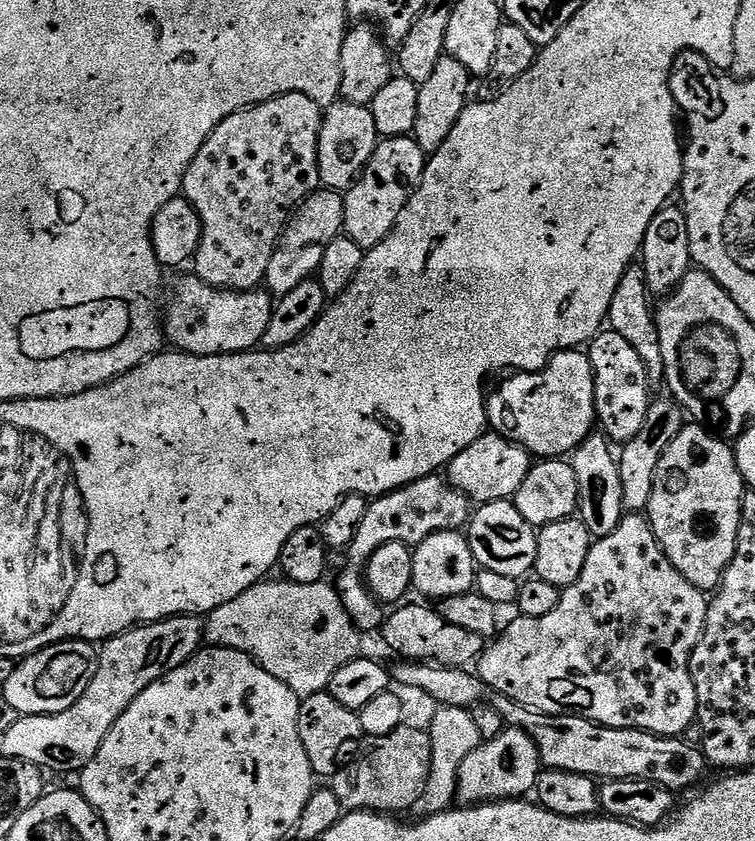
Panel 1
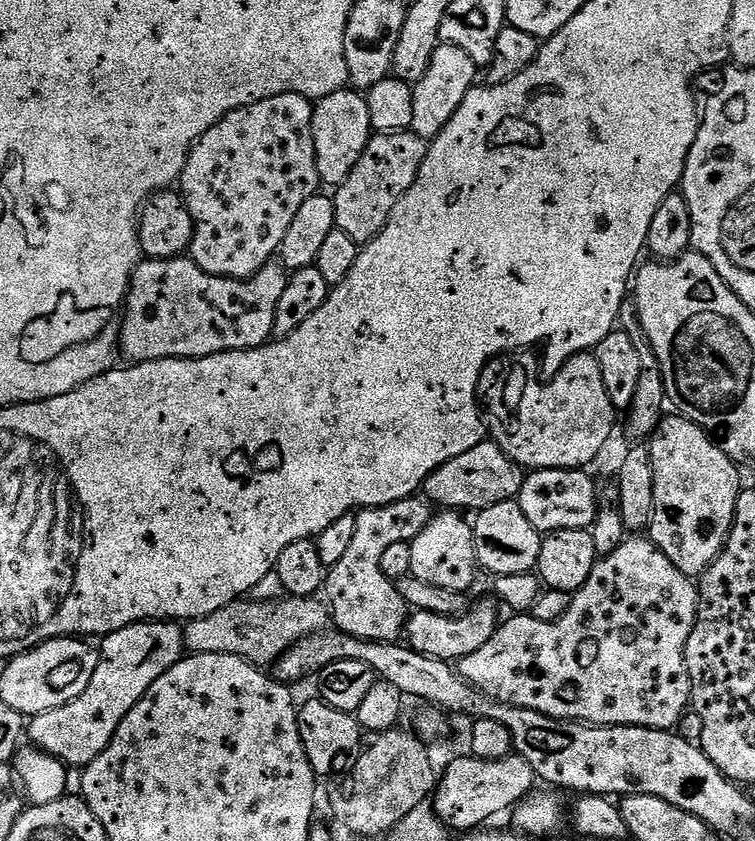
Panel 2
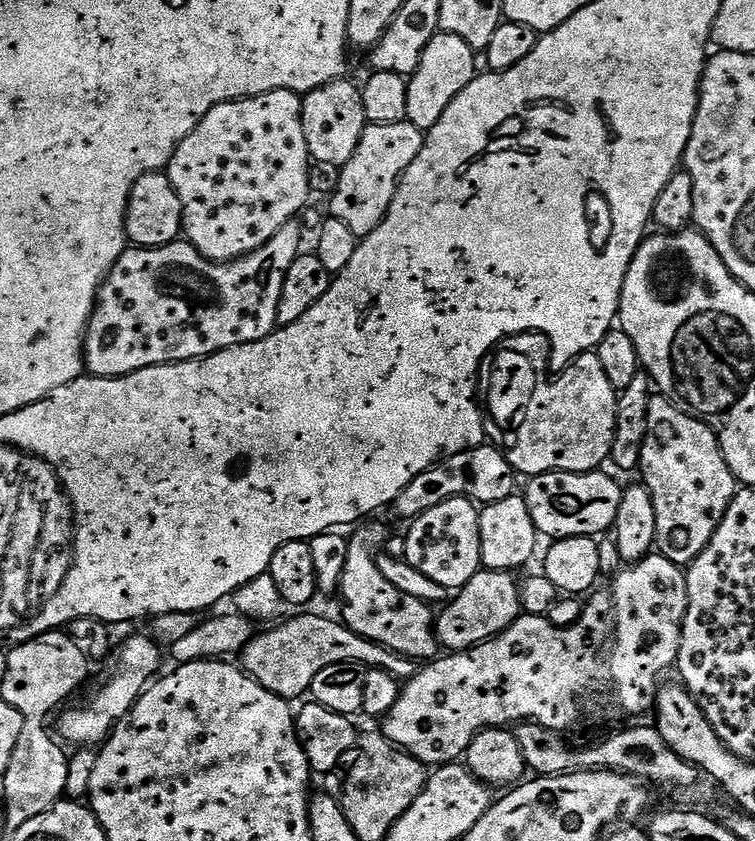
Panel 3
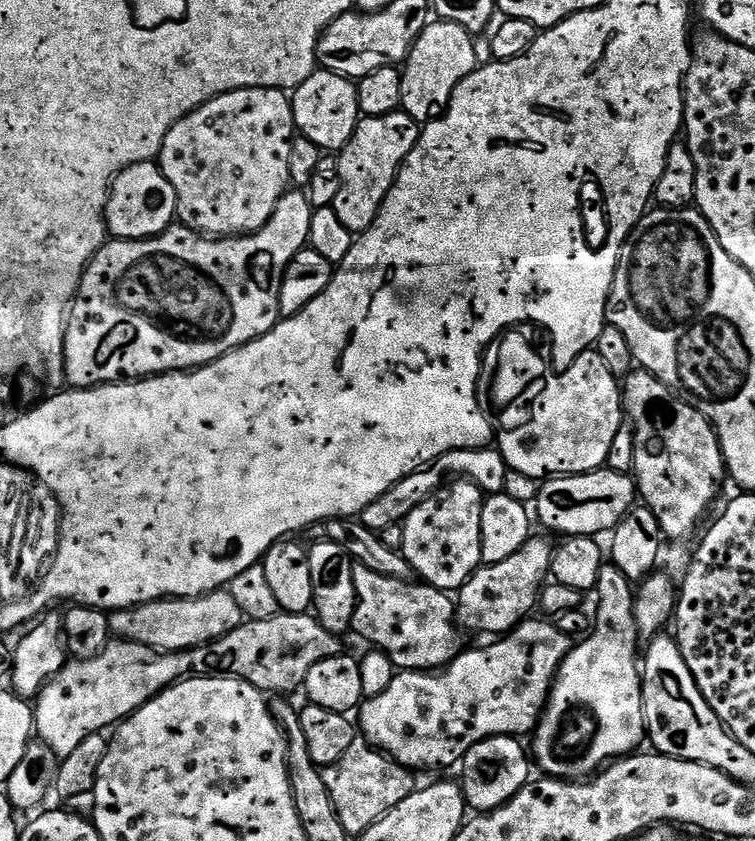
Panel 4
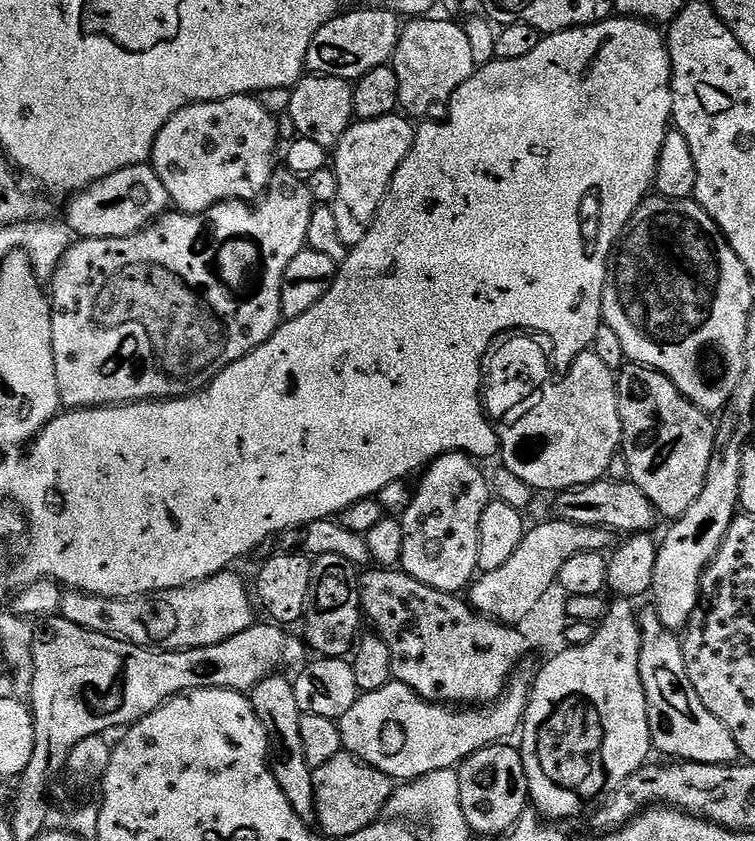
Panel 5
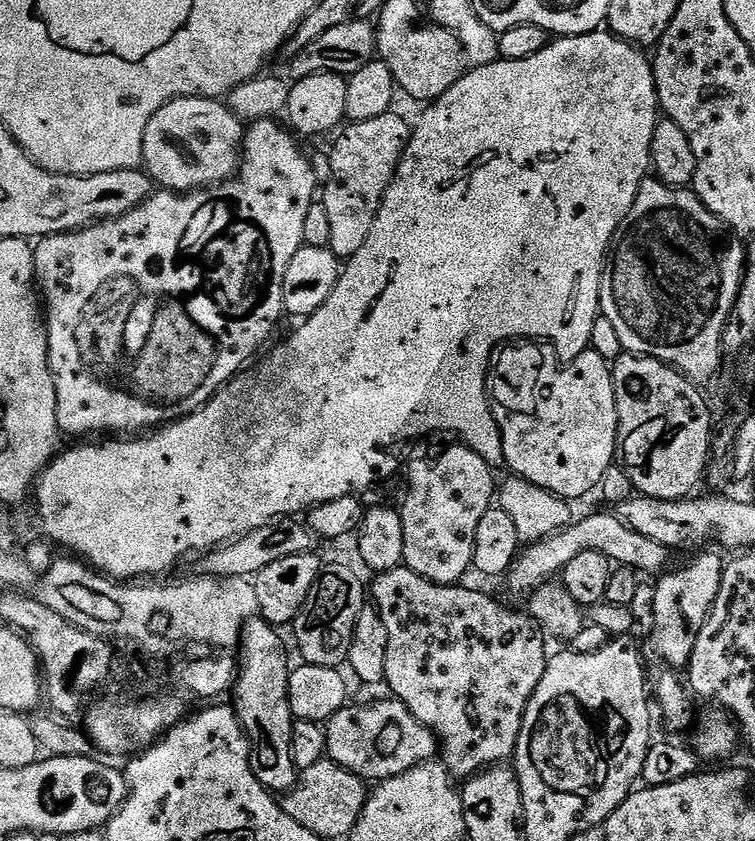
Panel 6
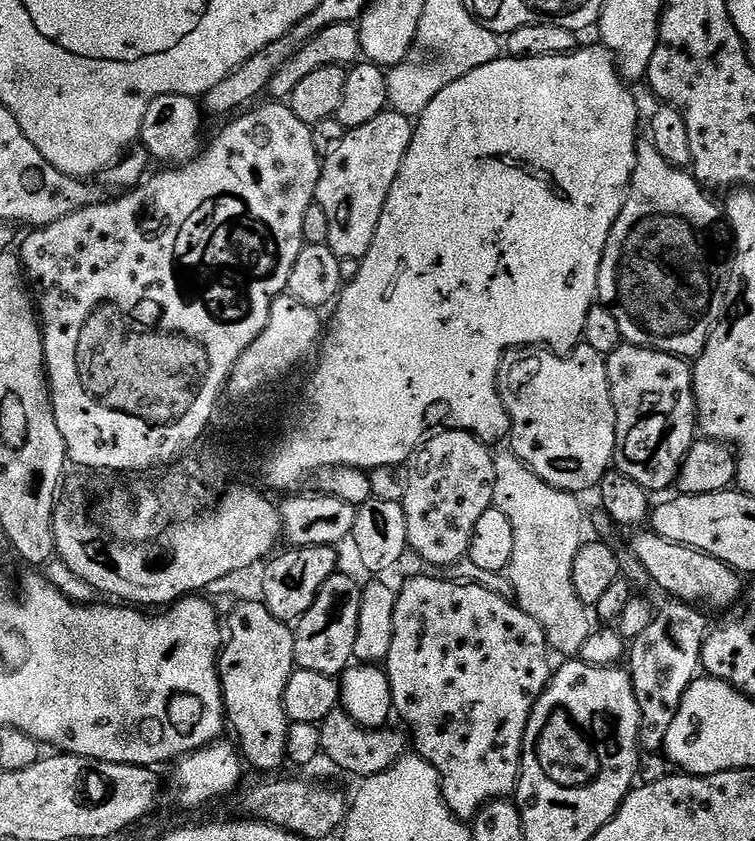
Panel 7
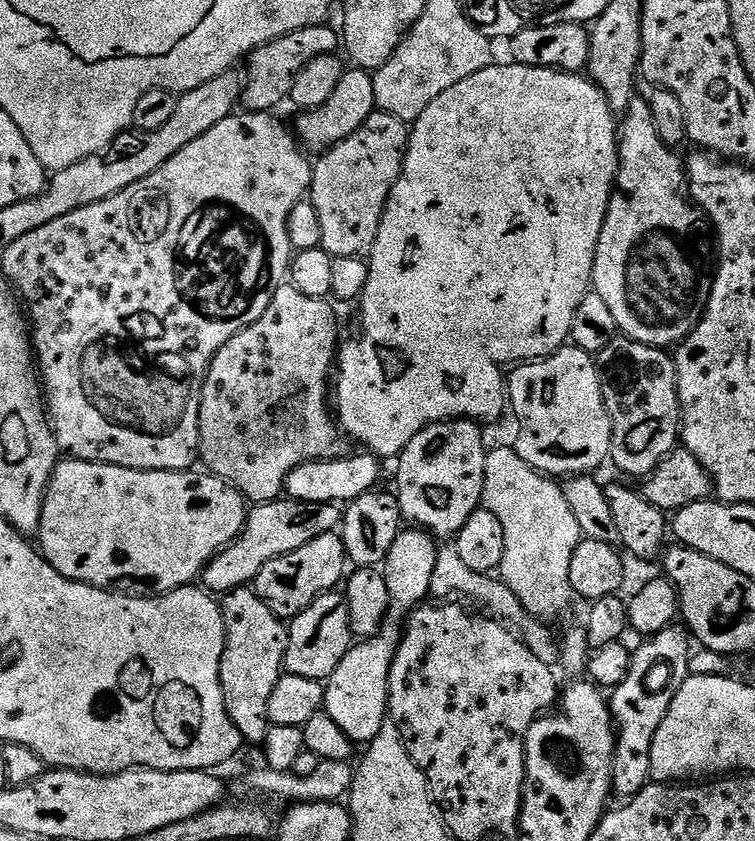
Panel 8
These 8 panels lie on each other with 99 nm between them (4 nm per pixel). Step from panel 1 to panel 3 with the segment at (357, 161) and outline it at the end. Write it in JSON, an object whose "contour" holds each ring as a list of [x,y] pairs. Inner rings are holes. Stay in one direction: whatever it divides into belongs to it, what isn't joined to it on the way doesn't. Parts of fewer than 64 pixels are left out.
{"contour":[[[341,78],[307,93],[303,102],[302,130],[306,130],[309,157],[315,163],[317,160],[320,164],[329,164],[333,170],[343,168],[350,158],[354,158],[354,150],[358,150],[364,127],[369,124],[362,106],[360,88],[352,85],[348,78]]]}

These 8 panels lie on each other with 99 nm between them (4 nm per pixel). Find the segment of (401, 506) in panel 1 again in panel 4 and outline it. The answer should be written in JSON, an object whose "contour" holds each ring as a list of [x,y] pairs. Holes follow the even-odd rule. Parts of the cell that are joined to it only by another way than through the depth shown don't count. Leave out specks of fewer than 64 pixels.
{"contour":[[[354,567],[356,609],[351,631],[386,653],[397,670],[440,670],[462,651],[456,604],[447,592],[423,582],[394,580],[369,568]]]}

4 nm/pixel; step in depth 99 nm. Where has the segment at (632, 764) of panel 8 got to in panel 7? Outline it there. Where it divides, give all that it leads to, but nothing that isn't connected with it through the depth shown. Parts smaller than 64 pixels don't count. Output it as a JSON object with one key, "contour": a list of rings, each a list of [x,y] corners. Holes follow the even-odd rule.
{"contour":[[[675,598],[667,602],[655,609],[650,626],[630,644],[632,685],[640,711],[640,746],[645,753],[659,753],[663,749],[674,714],[678,714],[686,690],[701,671],[700,655],[710,631],[710,623],[697,605]]]}

